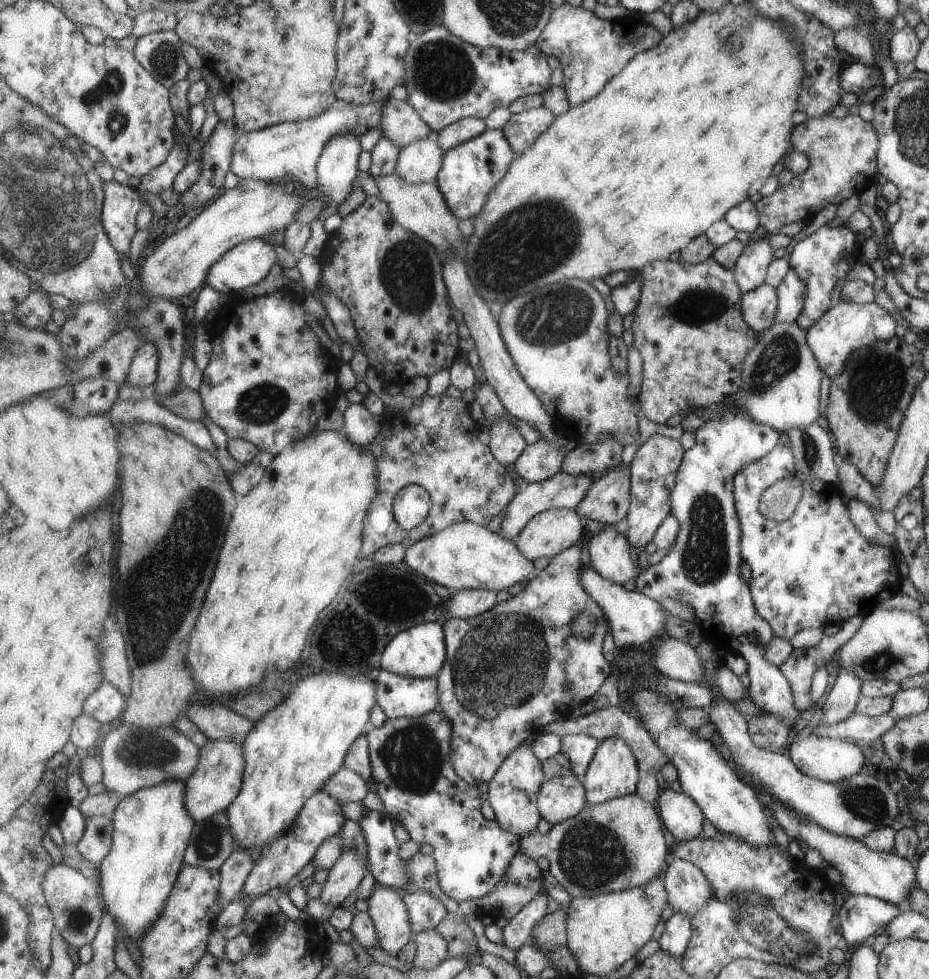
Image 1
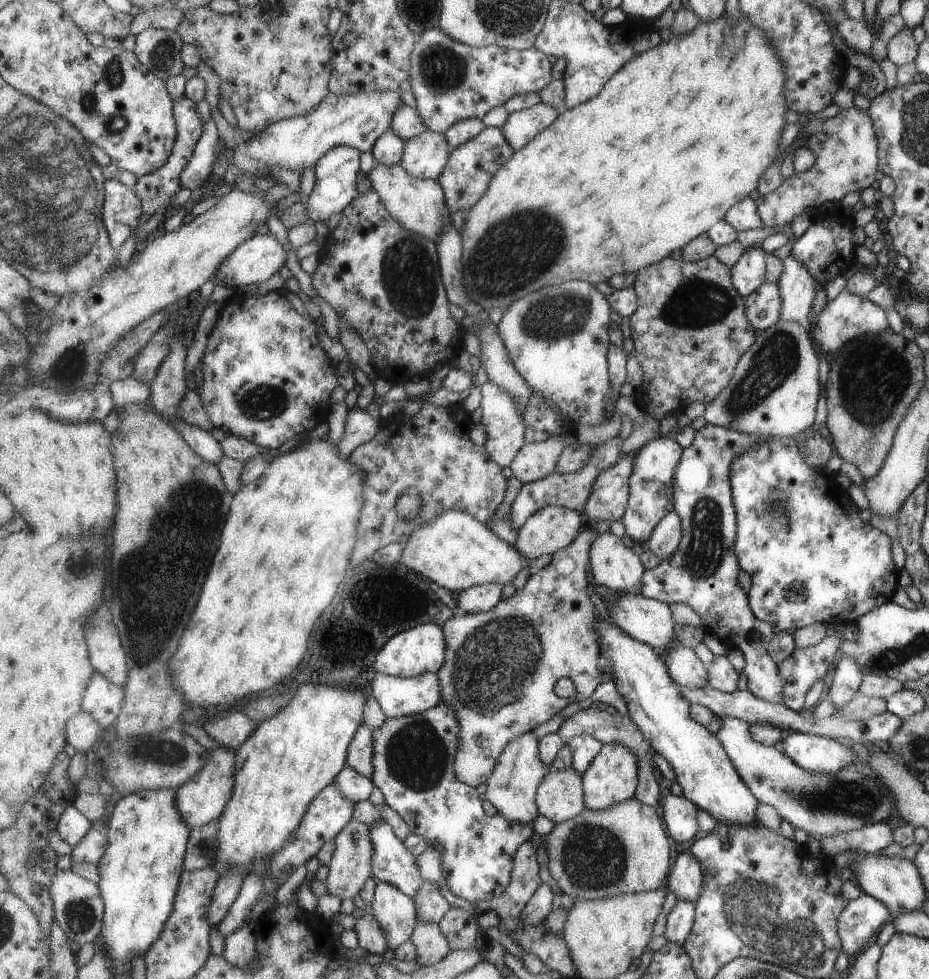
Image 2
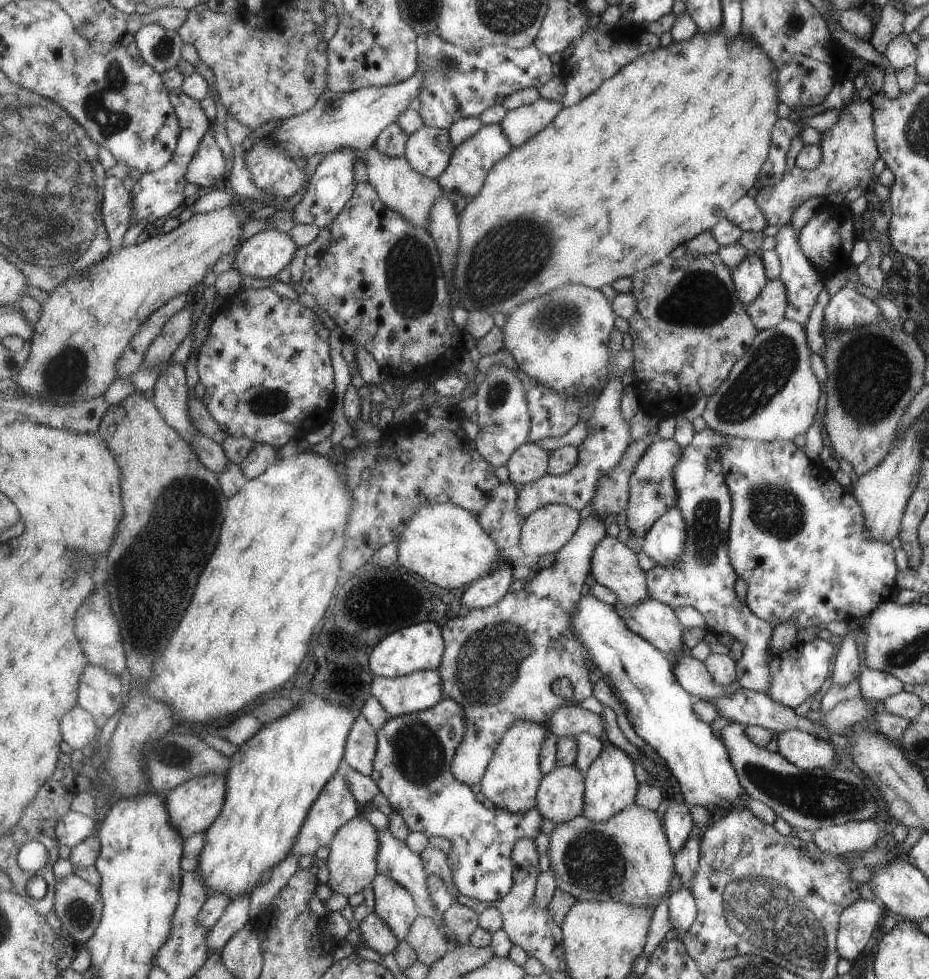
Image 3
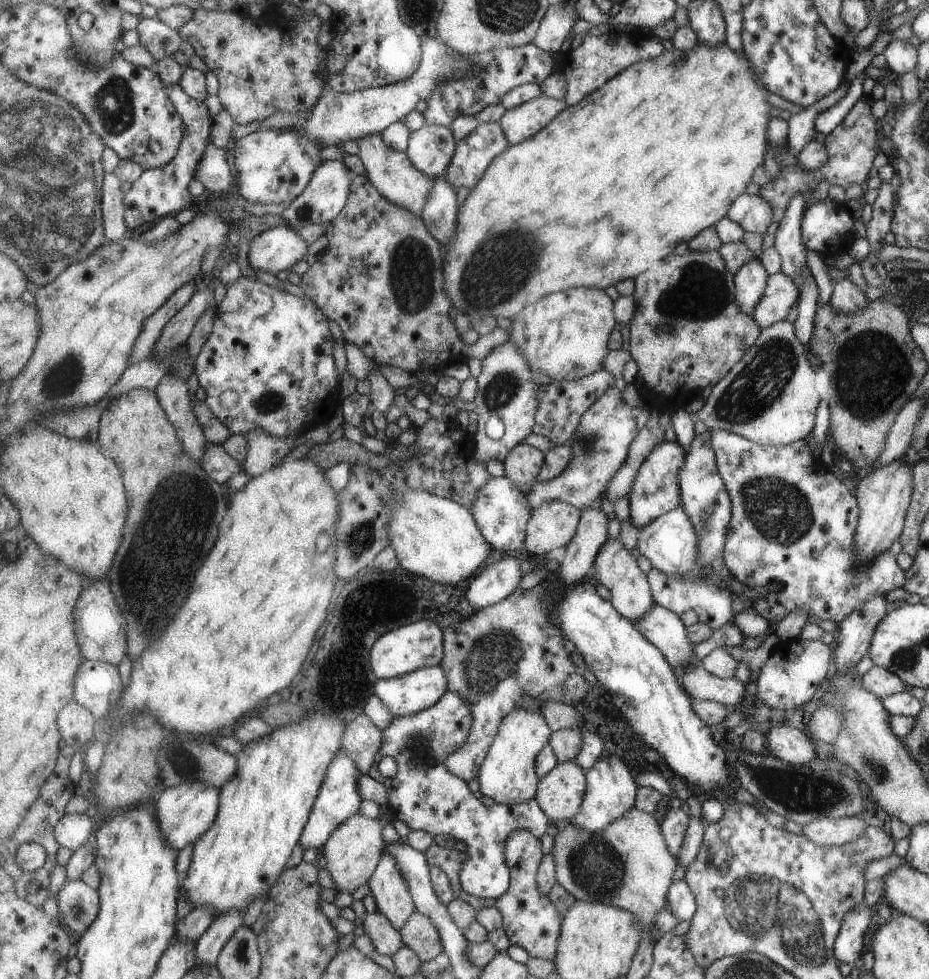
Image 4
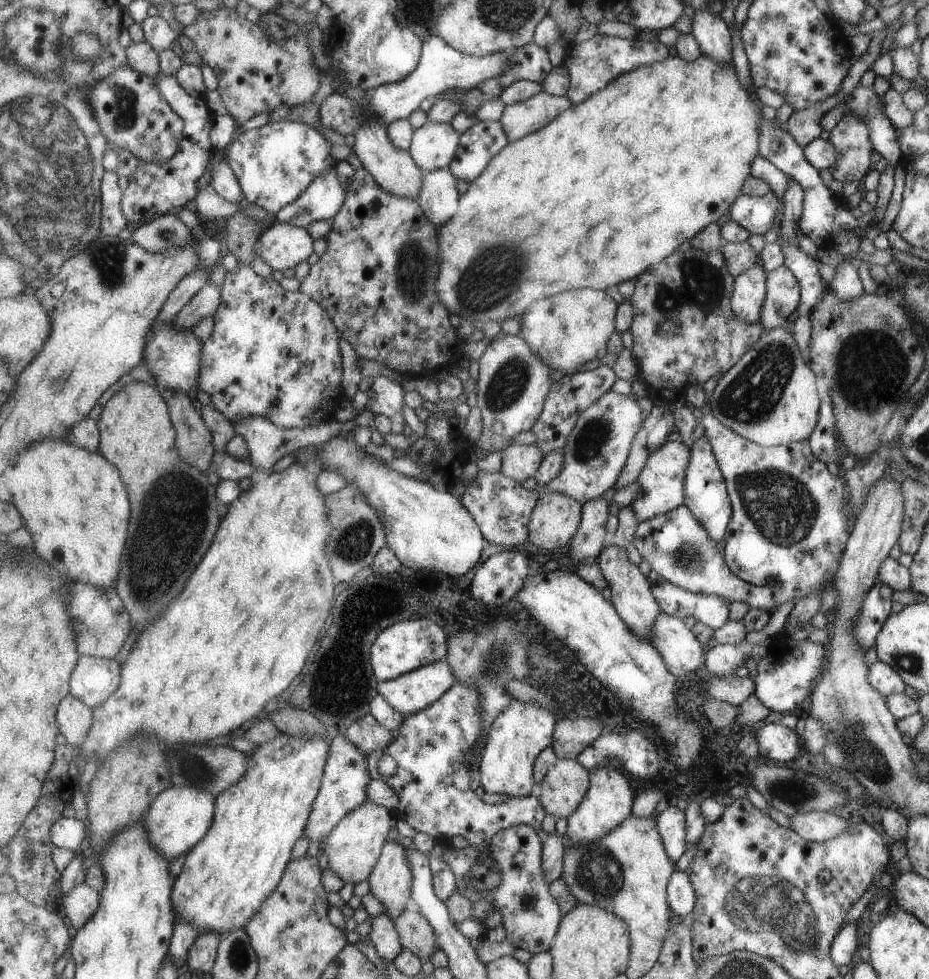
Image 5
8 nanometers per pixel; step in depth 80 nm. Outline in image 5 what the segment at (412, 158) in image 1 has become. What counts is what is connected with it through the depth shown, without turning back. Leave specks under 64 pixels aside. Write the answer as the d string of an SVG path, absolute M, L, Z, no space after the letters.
M428 120L421 128L415 129L409 152L424 171L450 167L455 160L461 135L451 123L436 123Z

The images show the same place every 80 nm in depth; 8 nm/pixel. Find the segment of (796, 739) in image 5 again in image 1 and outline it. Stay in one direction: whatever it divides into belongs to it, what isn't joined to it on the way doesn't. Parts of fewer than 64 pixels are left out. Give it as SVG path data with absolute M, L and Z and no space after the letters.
M813 734L799 742L793 742L792 739L794 738L790 739L784 753L791 759L795 768L809 778L837 786L841 781L846 781L846 778L859 774L865 764L863 752L856 744L847 744L847 740L816 737Z

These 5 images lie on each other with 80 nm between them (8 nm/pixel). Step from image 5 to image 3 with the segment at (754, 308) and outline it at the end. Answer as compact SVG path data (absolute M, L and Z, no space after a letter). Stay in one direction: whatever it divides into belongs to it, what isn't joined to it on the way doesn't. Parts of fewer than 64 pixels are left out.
M760 252L751 253L733 270L739 298L749 306L768 283L766 266Z

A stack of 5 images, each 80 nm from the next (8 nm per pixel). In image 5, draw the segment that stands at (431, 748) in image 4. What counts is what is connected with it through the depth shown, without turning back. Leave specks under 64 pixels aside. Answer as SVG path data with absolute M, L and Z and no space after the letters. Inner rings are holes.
M457 681L435 704L414 715L409 715L404 723L394 730L393 740L385 750L376 750L368 758L368 767L372 779L386 782L398 794L399 802L395 808L396 818L405 820L416 832L430 834L434 839L449 836L453 839L463 838L482 851L480 861L477 861L468 874L466 880L470 888L490 893L501 882L501 874L495 869L495 862L491 857L492 838L502 830L525 823L537 830L543 826L547 812L537 793L515 799L508 798L499 804L485 804L477 792L471 788L471 770L479 760L478 750L482 739L482 695L469 687L466 683ZM383 756L391 756L397 764L395 774L385 778L379 772L379 760Z

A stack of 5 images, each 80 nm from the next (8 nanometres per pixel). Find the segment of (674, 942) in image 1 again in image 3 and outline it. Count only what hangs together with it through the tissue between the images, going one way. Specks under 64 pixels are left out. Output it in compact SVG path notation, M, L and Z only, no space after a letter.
M685 886L681 890L671 892L669 901L669 919L671 928L684 935L693 926L698 915L698 902L691 889Z

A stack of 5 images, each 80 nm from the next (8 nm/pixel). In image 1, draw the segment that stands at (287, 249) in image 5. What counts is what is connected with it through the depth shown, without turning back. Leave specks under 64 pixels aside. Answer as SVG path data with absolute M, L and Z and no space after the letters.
M251 239L239 243L210 268L206 284L222 293L239 292L241 288L259 284L269 274L271 266L277 263L277 252L271 243L271 241L265 242L265 239Z

